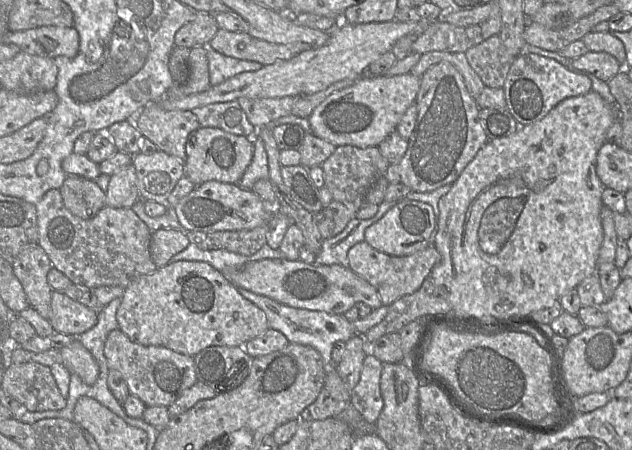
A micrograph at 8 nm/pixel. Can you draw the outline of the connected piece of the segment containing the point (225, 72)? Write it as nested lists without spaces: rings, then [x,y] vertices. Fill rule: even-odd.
[[[207,46],[207,58],[211,86],[218,85],[237,74],[259,70],[263,66],[259,62],[223,55],[209,46]]]

